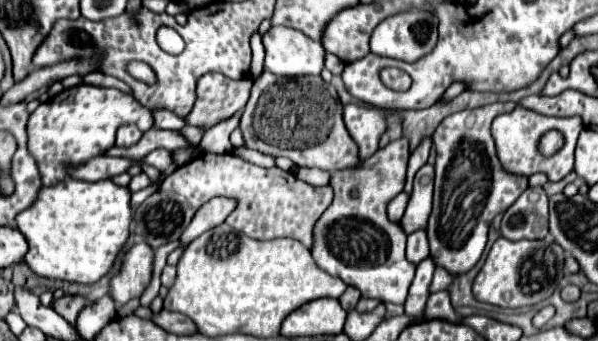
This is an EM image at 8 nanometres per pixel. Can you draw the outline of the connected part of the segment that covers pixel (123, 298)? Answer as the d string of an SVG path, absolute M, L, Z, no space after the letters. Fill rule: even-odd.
M137 243L127 251L123 269L111 279L111 297L115 305L125 305L143 295L153 275L153 261L155 251L147 243Z

